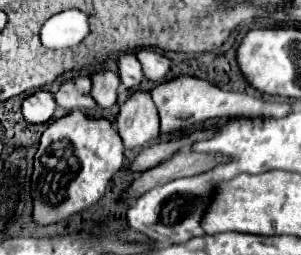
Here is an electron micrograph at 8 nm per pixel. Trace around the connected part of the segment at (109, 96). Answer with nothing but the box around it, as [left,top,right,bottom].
[92,72,120,110]

